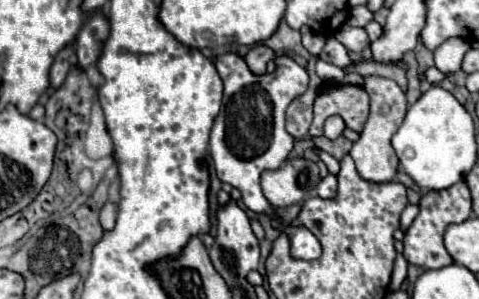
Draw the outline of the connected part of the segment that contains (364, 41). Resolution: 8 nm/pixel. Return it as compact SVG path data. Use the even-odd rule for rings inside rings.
M341 25L339 31L335 33L335 39L341 41L347 47L347 51L353 51L353 53L361 53L369 45L369 37L365 29L351 27L351 25Z

